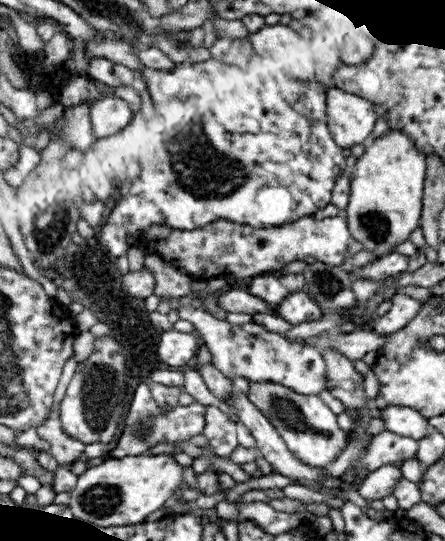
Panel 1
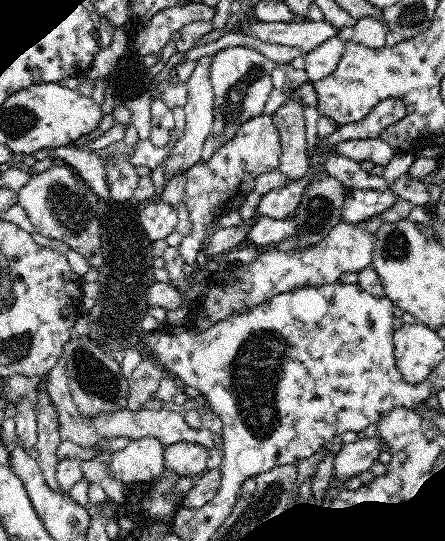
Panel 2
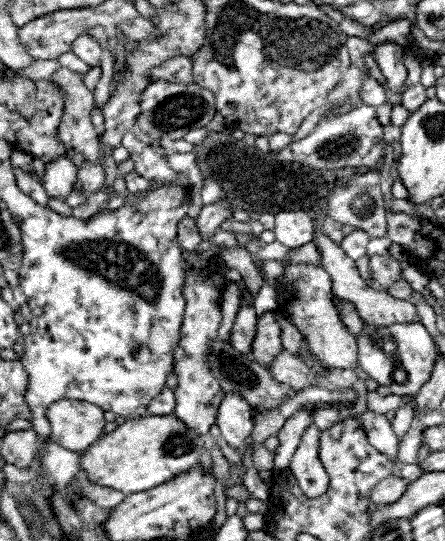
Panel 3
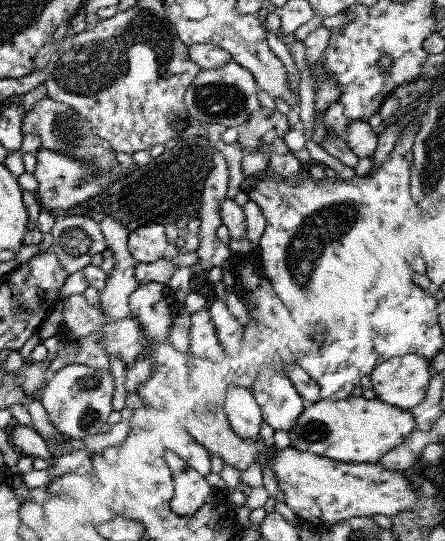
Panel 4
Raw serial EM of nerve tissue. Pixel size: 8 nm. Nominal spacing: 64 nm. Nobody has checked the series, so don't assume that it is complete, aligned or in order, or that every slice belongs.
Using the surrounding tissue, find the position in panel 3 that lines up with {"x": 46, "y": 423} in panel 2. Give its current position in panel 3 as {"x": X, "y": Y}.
{"x": 142, "y": 52}

